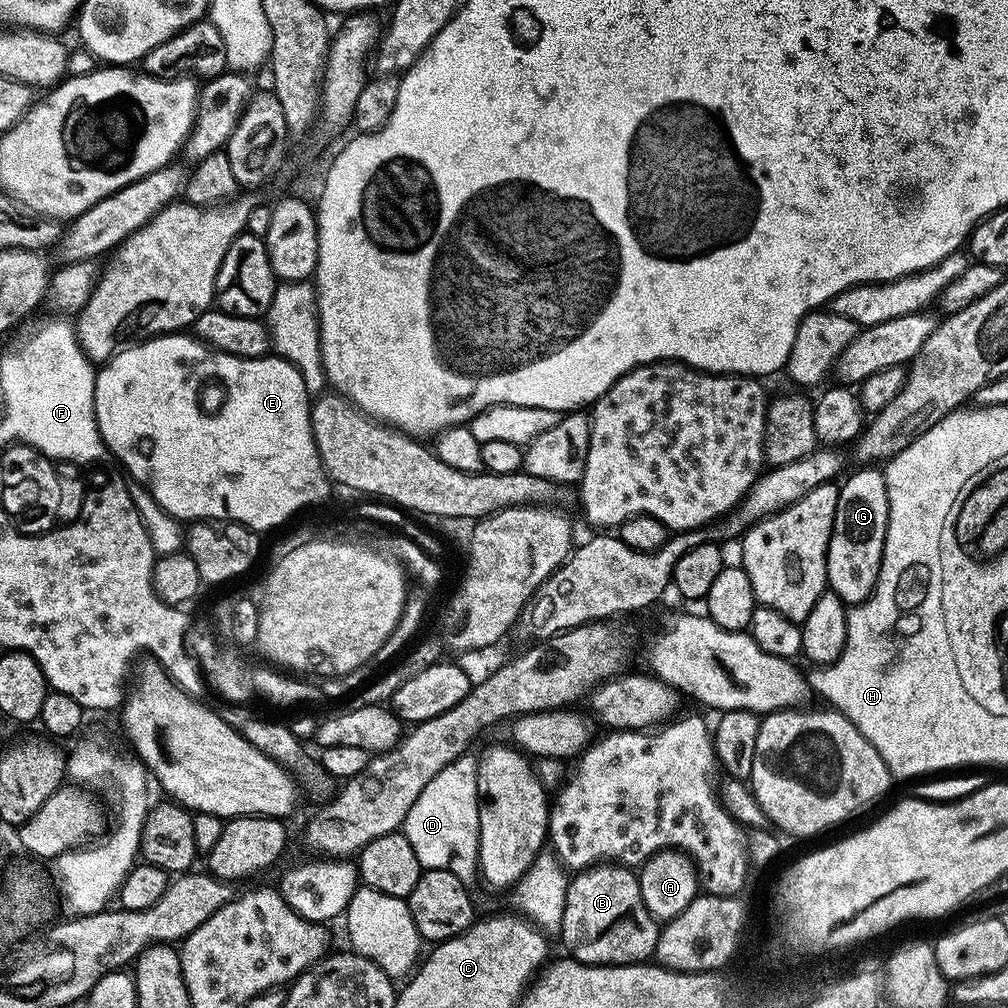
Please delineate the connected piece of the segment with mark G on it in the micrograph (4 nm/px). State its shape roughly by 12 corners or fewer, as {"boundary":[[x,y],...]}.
{"boundary":[[887,475],[840,488],[828,586],[847,606],[876,592],[890,518]]}

